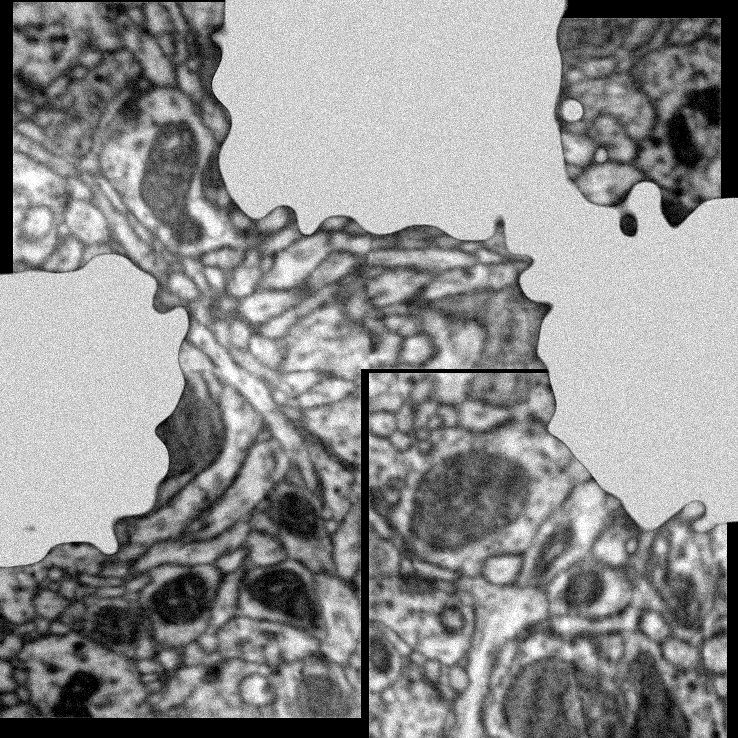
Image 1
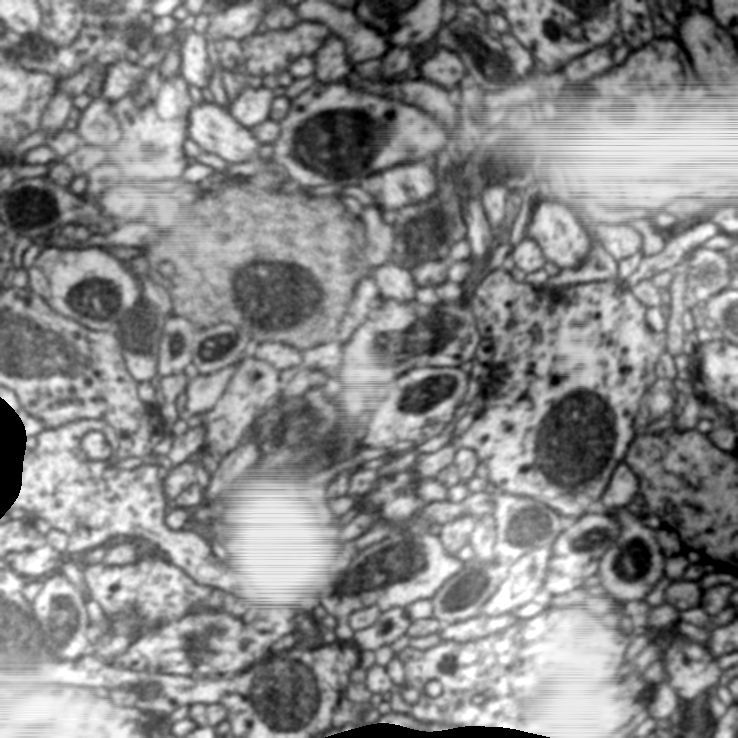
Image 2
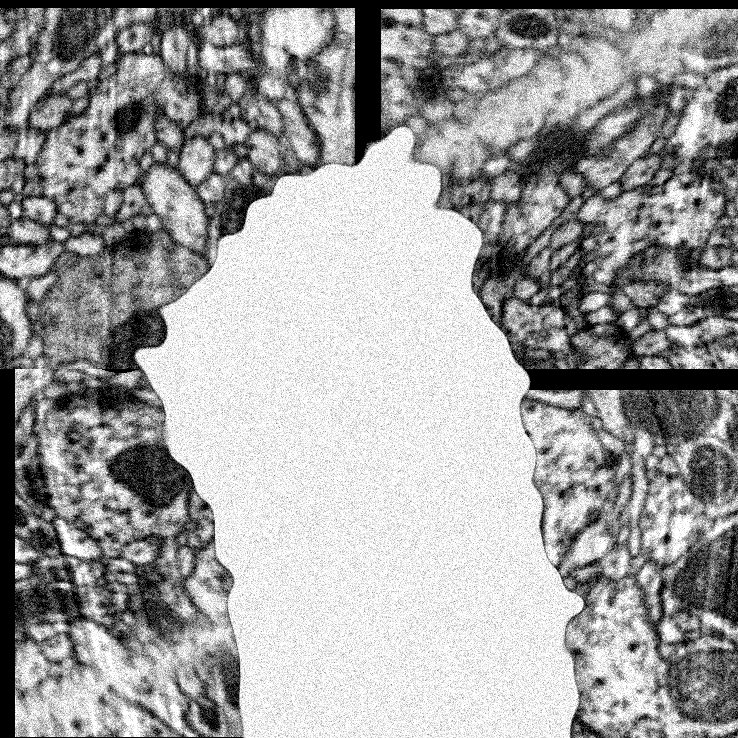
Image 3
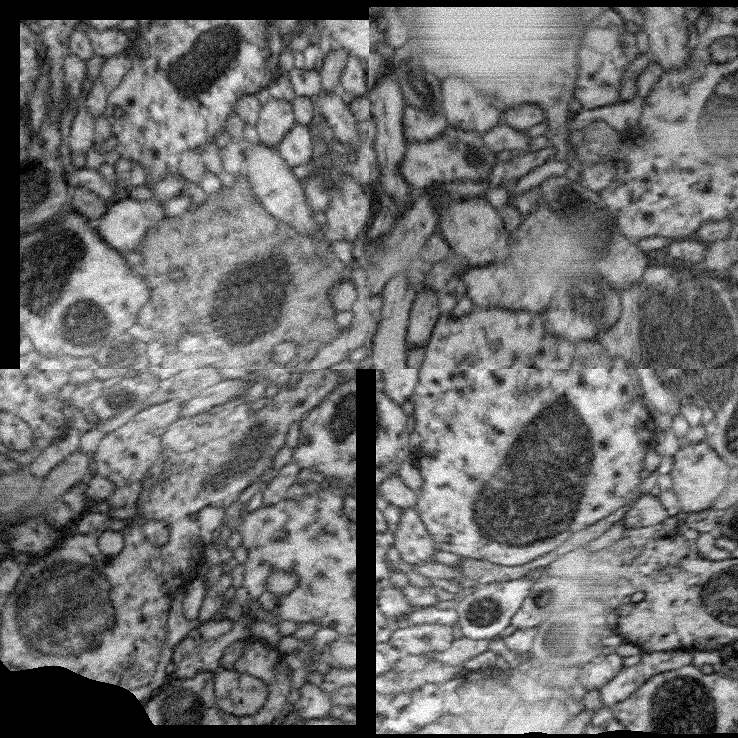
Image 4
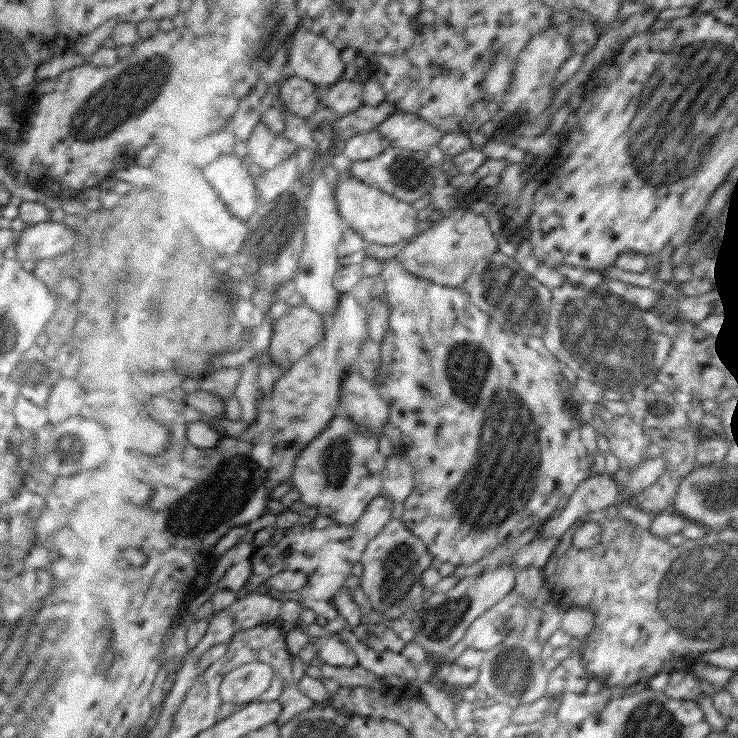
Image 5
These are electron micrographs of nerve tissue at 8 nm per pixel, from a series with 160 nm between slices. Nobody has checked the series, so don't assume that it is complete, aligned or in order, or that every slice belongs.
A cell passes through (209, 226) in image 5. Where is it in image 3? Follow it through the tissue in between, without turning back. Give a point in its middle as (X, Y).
(182, 209)

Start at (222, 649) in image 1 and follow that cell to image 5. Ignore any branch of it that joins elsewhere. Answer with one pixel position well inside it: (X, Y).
(508, 613)

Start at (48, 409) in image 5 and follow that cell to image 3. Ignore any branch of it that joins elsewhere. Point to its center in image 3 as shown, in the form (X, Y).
(479, 19)

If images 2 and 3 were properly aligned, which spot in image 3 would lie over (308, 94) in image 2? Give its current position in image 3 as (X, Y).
(239, 155)

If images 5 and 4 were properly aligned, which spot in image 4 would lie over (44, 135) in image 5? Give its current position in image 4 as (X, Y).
(150, 82)

